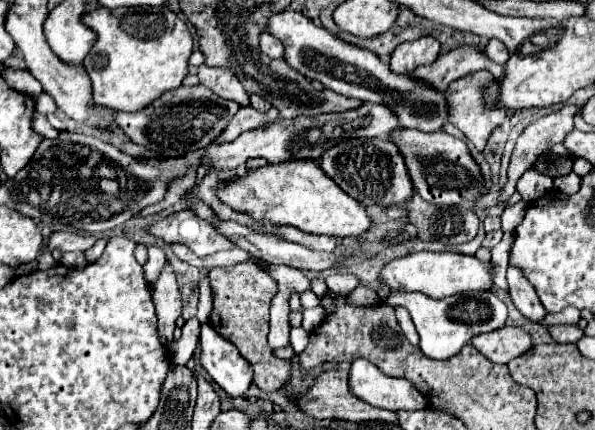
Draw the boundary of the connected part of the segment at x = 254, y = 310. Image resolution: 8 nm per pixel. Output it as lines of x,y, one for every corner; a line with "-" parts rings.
241,262
237,266
227,266
227,268
213,268
209,272
209,280
211,280
211,288
213,288
213,310
209,314
209,324
213,326
213,330
217,334
221,334
223,338
231,340
237,350
241,352
243,358
249,360
249,364
255,370
255,378
253,384
263,390
263,392
277,392
283,390
285,384
291,378
291,360
281,360
273,354
273,348
267,344
267,332
269,332
269,306
273,296
277,294
277,282
257,264
253,262

